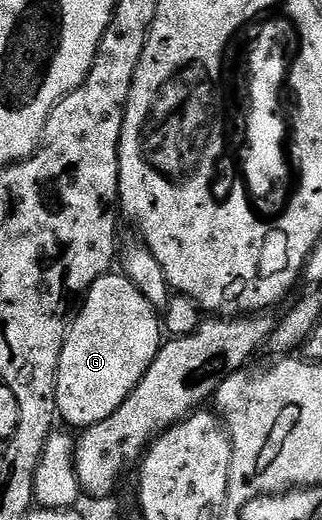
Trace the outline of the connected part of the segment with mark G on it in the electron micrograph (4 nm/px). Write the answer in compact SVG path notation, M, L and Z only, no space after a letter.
M108 273L93 281L93 285L85 292L83 301L83 308L76 319L74 316L67 340L63 342L55 390L58 418L62 422L64 419L68 428L76 429L97 425L105 421L109 413L116 411L125 401L125 397L133 393L133 389L157 357L161 346L161 319L157 309L149 305L145 297L141 297L141 289L137 289L137 285L133 285L133 281L126 279L123 274Z

